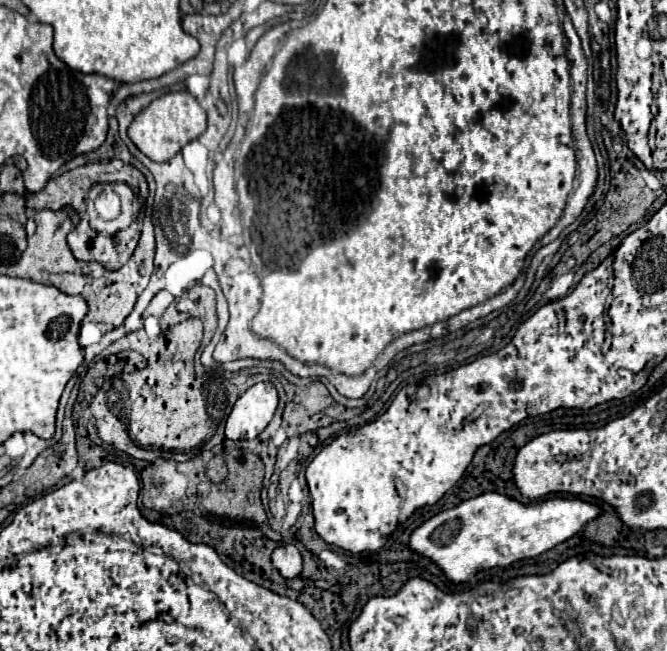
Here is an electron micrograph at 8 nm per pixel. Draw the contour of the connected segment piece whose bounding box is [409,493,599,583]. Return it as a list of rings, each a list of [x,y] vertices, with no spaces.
[[[483,493],[423,521],[411,533],[409,549],[431,559],[451,583],[465,583],[483,569],[507,567],[549,551],[573,537],[597,515],[599,507],[581,499],[547,499],[535,505],[523,505],[499,493]]]

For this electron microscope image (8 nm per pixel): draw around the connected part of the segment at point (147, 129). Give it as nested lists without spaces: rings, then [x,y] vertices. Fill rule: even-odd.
[[[173,91],[165,93],[159,99],[151,101],[129,125],[129,139],[135,147],[145,153],[153,161],[169,161],[181,147],[193,139],[197,139],[207,127],[205,111],[199,101],[189,91]]]

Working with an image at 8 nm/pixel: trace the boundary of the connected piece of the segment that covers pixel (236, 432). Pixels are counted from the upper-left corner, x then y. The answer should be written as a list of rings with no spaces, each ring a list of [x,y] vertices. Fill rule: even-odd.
[[[271,381],[249,387],[233,405],[227,417],[225,435],[233,441],[255,439],[273,419],[277,409],[277,389]]]

